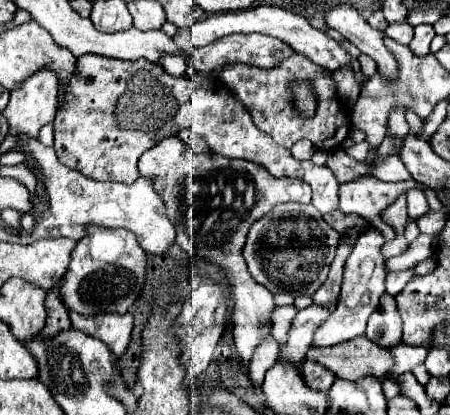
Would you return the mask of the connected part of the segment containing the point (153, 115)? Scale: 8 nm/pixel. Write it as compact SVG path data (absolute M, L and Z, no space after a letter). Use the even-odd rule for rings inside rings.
M83 55L77 59L75 73L65 85L63 103L57 109L53 127L55 127L55 151L59 161L97 181L133 183L139 177L137 161L147 149L151 149L161 139L177 135L179 131L191 127L209 143L213 153L219 153L229 159L253 161L257 165L263 165L275 177L295 177L309 183L315 191L315 209L321 215L331 213L339 207L339 183L331 175L331 171L327 167L317 167L311 161L297 161L289 153L289 149L277 145L267 133L257 129L249 111L245 111L243 103L227 87L223 87L219 79L211 75L209 77L193 75L193 79L189 77L173 79L171 75L165 75L165 69L161 65L149 63L145 59L139 59L137 63L129 63L129 61L109 59L99 55ZM137 73L139 73L139 83L131 83L133 75Z

